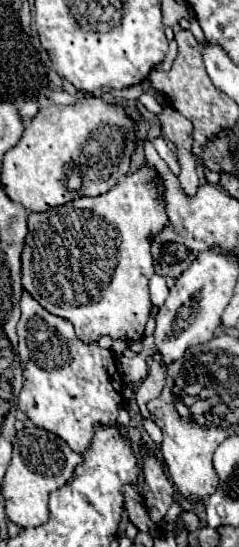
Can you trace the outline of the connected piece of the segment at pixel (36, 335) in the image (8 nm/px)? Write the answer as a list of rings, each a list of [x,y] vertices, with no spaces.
[[[23,293],[21,299],[17,335],[23,367],[23,389],[17,409],[21,409],[37,427],[59,435],[75,453],[83,453],[89,447],[97,423],[117,421],[117,411],[123,401],[123,381],[117,373],[113,353],[97,343],[79,343],[75,331],[71,331],[71,323],[47,313],[27,293]]]

